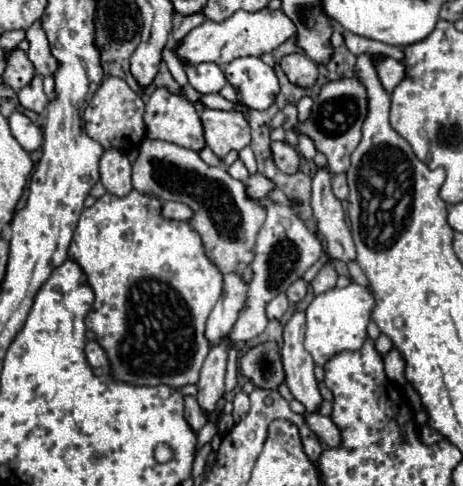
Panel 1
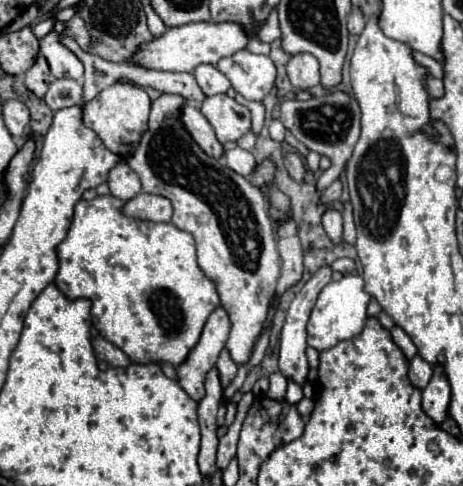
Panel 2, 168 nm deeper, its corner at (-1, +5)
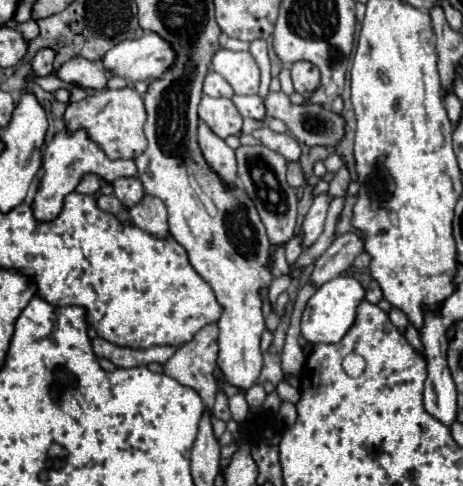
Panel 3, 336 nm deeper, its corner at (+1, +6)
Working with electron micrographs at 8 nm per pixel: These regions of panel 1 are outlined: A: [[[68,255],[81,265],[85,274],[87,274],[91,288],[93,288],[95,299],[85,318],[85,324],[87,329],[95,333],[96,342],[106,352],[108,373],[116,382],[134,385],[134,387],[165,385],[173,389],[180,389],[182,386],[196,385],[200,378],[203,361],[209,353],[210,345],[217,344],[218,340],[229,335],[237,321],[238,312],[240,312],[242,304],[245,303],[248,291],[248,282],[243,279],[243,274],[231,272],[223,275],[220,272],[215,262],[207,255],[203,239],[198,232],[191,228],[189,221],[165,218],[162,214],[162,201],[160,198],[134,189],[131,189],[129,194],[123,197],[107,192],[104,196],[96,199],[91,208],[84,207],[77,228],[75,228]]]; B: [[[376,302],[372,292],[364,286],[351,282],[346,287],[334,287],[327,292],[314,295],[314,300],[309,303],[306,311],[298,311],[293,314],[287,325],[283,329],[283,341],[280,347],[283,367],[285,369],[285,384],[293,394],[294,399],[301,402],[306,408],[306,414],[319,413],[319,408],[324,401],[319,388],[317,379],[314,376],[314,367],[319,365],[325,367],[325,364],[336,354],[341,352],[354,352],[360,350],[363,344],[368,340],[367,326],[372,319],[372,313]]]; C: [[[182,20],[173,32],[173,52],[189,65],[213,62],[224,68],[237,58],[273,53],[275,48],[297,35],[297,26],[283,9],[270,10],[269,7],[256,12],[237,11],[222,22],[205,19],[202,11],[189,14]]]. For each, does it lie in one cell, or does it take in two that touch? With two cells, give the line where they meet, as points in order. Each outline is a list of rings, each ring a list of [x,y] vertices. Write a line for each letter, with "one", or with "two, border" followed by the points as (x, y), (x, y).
A: two, border (223, 275), (222, 290), (205, 323), (204, 335), (210, 344)
B: two, border (304, 311), (305, 331), (303, 347), (316, 364)
C: two, border (206, 19), (197, 25), (178, 44), (176, 51)

